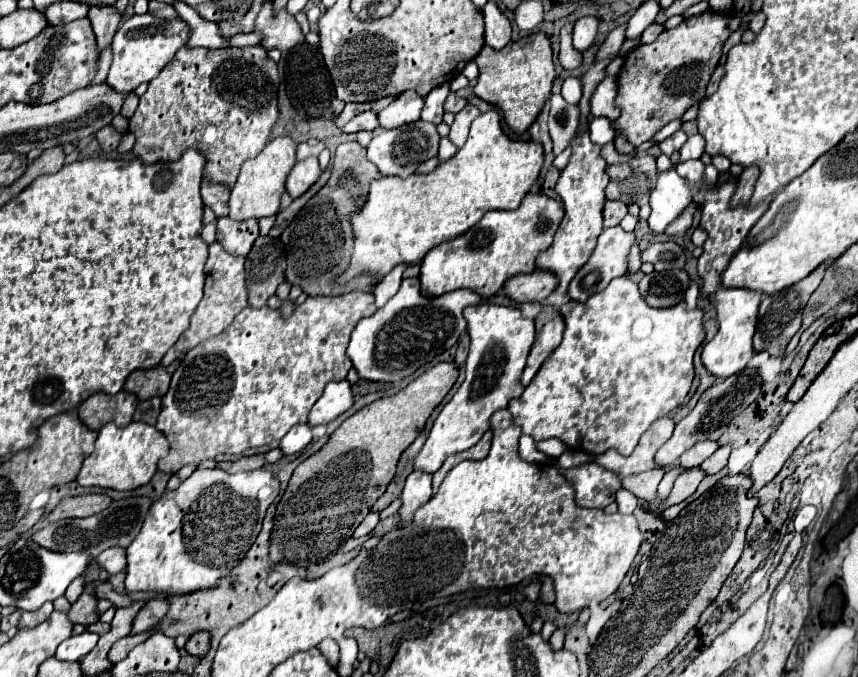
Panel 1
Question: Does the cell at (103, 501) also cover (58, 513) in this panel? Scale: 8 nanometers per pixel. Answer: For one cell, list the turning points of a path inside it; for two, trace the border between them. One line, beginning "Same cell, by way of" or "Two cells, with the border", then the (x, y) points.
Same cell, by way of (78, 503)

